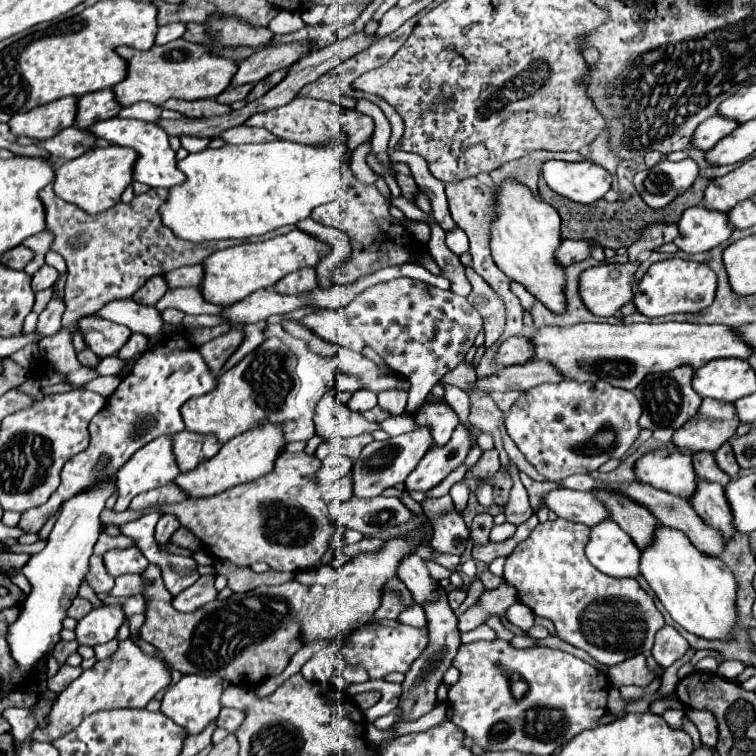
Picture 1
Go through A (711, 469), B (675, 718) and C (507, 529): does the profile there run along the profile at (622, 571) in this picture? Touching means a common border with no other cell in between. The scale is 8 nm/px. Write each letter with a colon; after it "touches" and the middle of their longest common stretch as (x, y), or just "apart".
A: apart
B: apart
C: apart

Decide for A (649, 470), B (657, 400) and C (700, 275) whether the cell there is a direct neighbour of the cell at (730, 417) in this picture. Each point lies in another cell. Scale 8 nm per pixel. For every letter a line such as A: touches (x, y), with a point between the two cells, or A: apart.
A: touches (685, 451)
B: touches (691, 416)
C: apart

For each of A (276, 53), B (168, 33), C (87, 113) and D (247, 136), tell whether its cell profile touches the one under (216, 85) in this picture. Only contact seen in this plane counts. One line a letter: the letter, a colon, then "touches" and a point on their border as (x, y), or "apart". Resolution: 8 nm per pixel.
A: touches (234, 73)
B: touches (168, 42)
C: touches (116, 97)
D: apart

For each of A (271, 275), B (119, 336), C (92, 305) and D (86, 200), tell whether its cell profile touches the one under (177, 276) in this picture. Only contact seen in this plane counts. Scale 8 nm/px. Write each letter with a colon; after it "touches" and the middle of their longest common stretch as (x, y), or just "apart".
A: touches (202, 274)
B: apart
C: touches (180, 267)
D: apart

